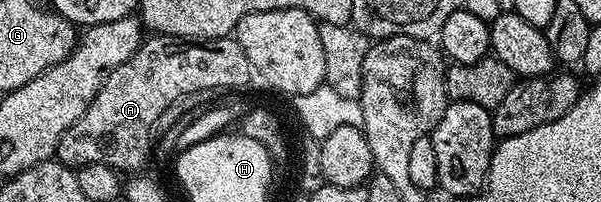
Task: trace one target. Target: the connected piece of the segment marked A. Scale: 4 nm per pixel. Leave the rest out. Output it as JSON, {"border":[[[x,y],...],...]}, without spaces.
{"border":[[[150,36],[142,40],[139,51],[135,51],[127,63],[119,63],[119,67],[107,75],[107,83],[103,83],[99,95],[95,95],[91,107],[87,107],[63,139],[59,139],[56,160],[70,167],[107,163],[118,171],[144,170],[141,168],[148,163],[149,153],[151,157],[157,120],[176,101],[196,93],[209,93],[212,89],[241,89],[249,77],[251,66],[236,36],[216,37],[210,41]]]}

